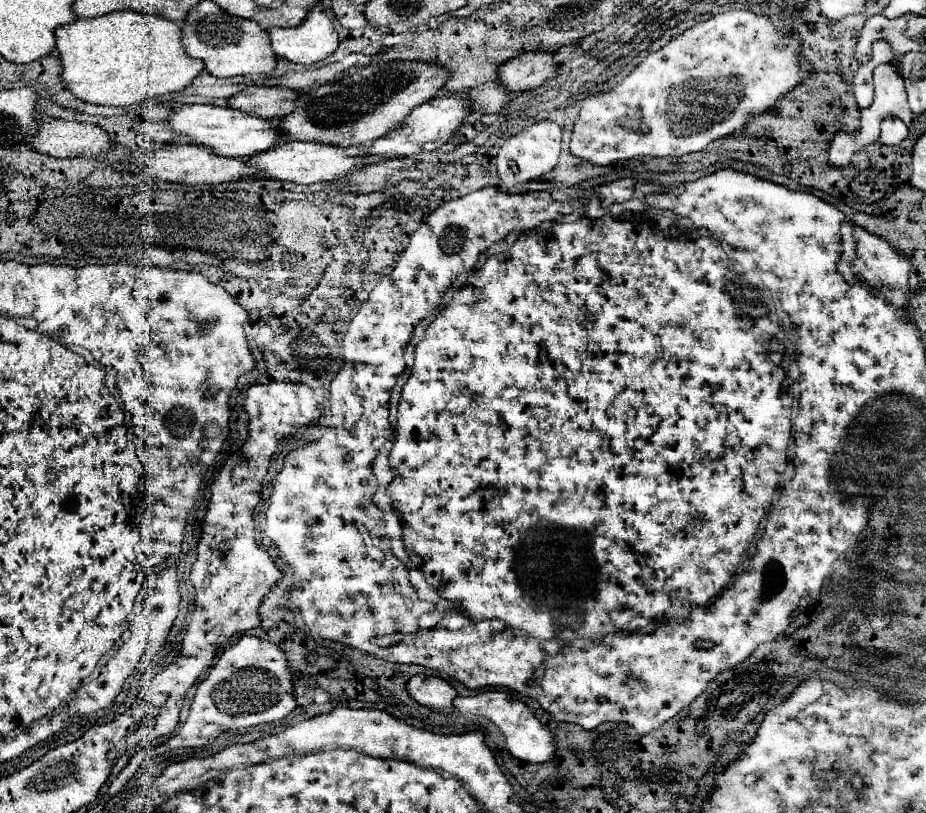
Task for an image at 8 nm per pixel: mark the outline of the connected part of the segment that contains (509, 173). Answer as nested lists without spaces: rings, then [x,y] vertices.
[[[552,121],[534,123],[532,127],[510,137],[498,149],[498,155],[496,155],[496,171],[498,171],[498,177],[502,179],[502,187],[512,189],[518,183],[528,183],[550,173],[558,163],[560,143],[562,143],[562,133],[558,131],[558,125]]]

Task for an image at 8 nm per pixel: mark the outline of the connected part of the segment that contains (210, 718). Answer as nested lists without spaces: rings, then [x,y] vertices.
[[[244,635],[238,643],[222,653],[210,675],[198,683],[186,721],[178,733],[162,745],[162,749],[172,751],[180,747],[204,747],[222,731],[280,721],[292,713],[294,707],[296,699],[292,695],[292,673],[288,669],[286,655],[270,641]]]

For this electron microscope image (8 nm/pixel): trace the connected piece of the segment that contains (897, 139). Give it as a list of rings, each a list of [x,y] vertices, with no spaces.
[[[886,119],[882,127],[880,143],[884,145],[900,145],[908,137],[908,129],[900,119]]]

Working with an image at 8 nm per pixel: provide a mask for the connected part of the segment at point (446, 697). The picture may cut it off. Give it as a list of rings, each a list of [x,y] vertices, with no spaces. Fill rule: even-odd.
[[[416,675],[408,681],[408,693],[420,705],[426,705],[432,711],[440,711],[440,713],[452,713],[454,711],[452,701],[456,697],[456,691],[448,681],[444,681],[440,677]]]

